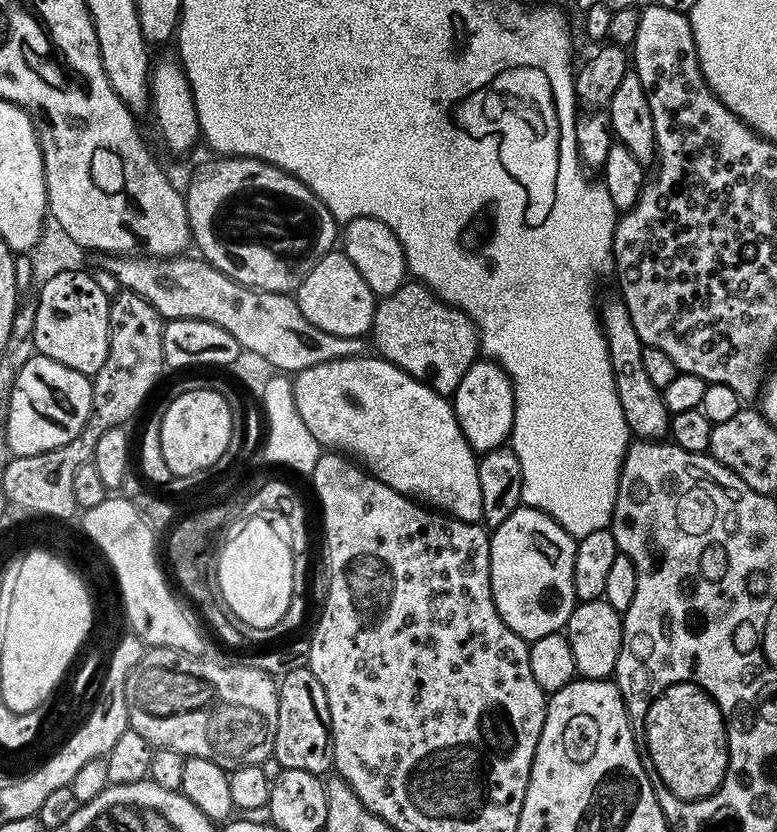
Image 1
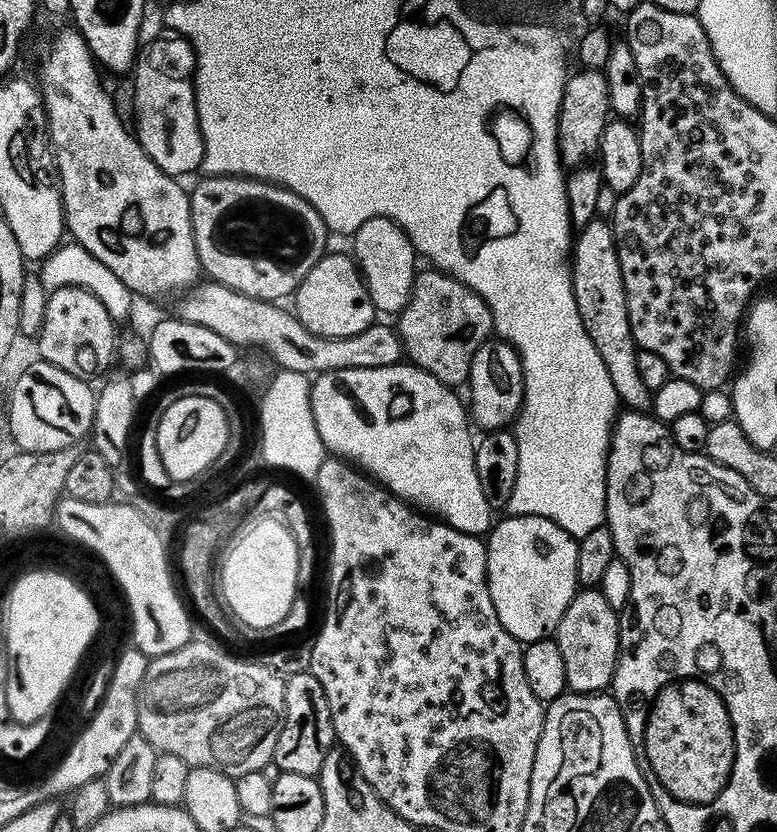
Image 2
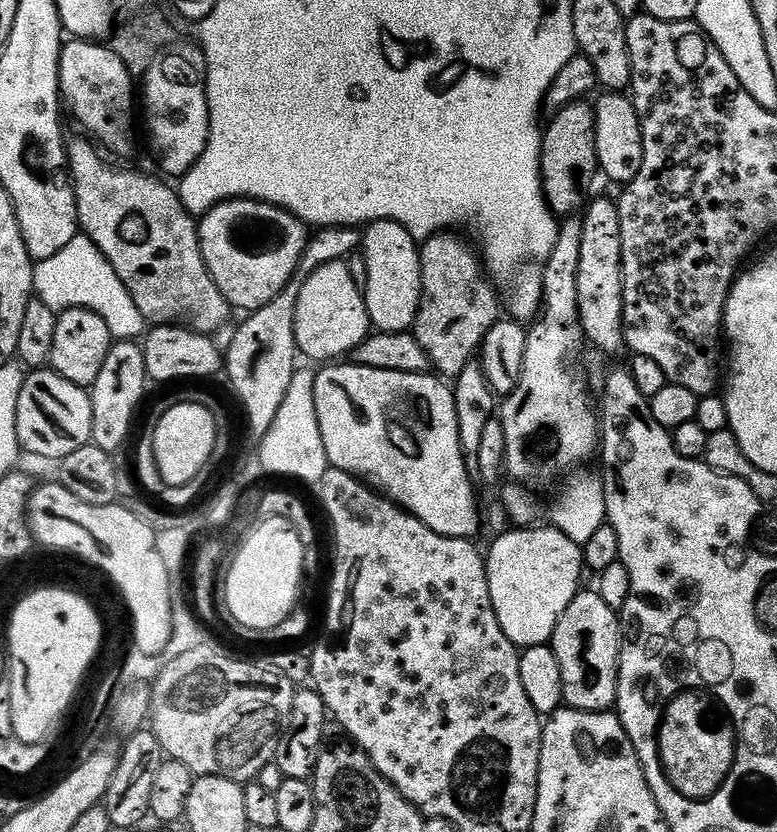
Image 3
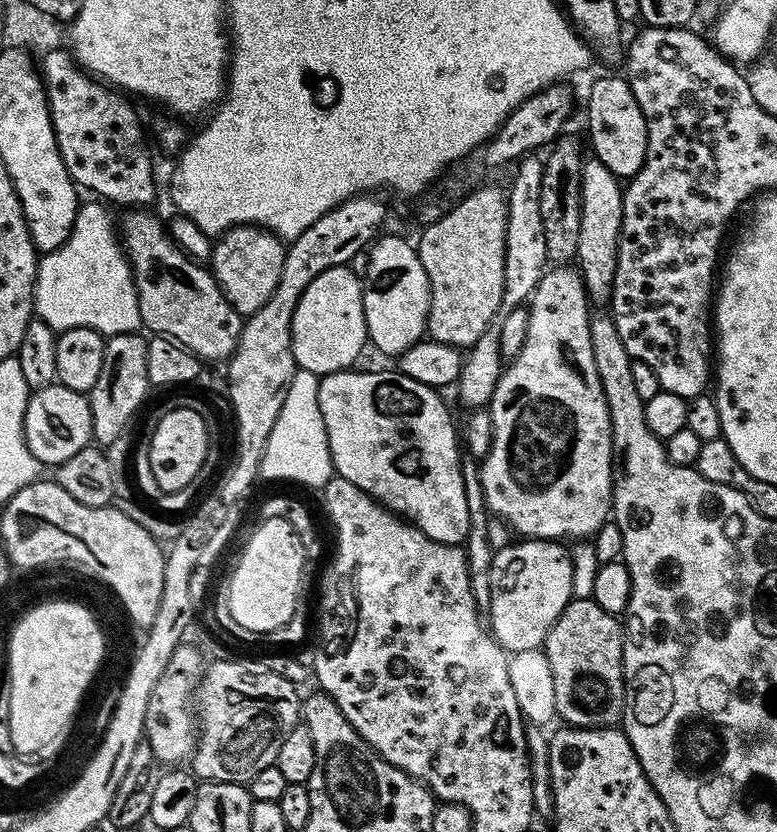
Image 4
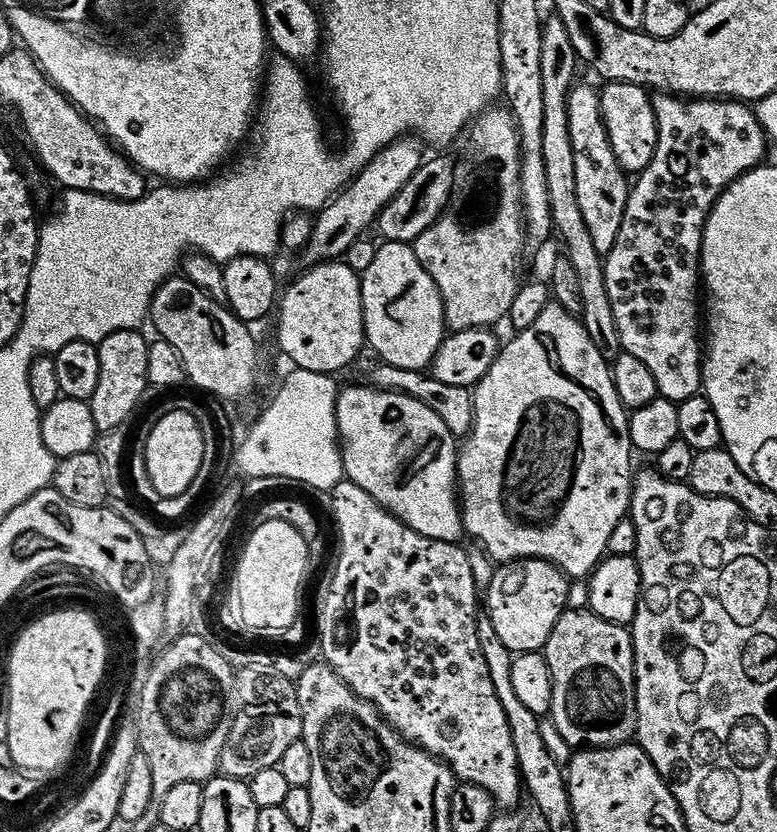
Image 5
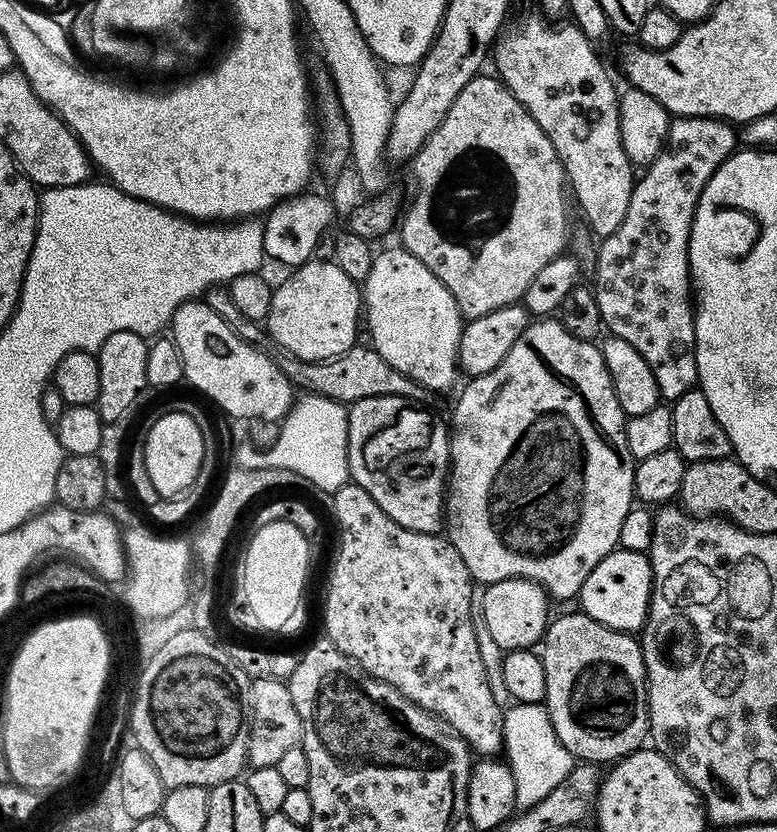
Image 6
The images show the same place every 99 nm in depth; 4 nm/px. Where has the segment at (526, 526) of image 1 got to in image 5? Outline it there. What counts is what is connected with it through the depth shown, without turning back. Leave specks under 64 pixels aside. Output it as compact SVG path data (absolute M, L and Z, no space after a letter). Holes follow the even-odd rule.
M526 558L525 560L509 560L501 563L500 568L488 580L488 605L486 611L494 624L495 633L512 654L517 652L539 652L550 638L550 630L554 630L554 622L558 622L564 613L568 600L569 577L565 576L555 564L549 560Z

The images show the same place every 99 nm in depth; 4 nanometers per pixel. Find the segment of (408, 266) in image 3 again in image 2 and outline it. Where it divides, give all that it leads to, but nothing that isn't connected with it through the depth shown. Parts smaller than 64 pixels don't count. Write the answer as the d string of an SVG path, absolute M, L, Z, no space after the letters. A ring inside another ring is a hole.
M375 216L370 218L370 222L362 222L351 240L356 247L354 259L360 269L360 275L364 277L364 285L368 287L377 313L399 314L408 305L412 283L418 271L418 253L410 238L390 218Z

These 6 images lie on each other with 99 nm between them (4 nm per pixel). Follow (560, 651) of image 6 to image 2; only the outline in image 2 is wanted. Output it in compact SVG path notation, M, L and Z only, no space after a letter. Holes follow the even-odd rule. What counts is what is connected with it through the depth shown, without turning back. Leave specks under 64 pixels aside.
M588 586L577 591L570 606L566 606L566 614L562 614L558 622L554 639L558 650L562 650L566 682L571 691L604 692L611 685L620 653L620 616L617 609L606 602L599 587Z

